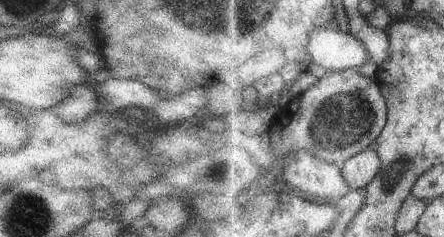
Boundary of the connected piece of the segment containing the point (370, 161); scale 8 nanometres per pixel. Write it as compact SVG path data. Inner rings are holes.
M367 149L353 155L342 167L342 175L352 190L366 188L382 169L376 149Z

